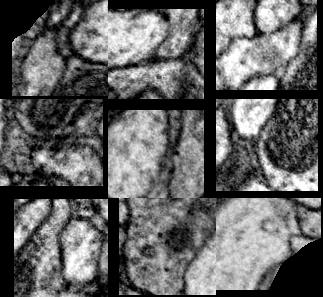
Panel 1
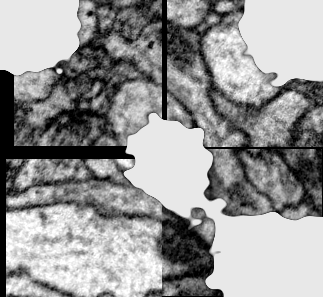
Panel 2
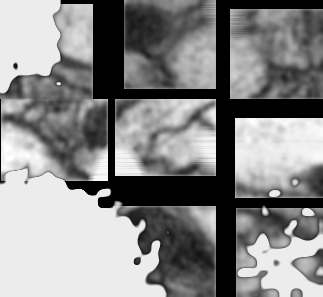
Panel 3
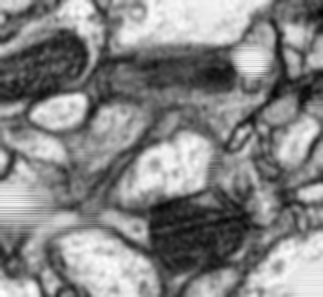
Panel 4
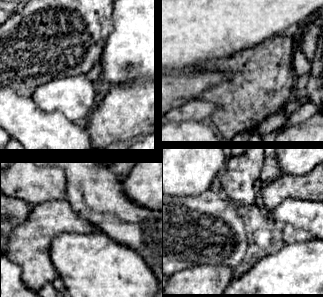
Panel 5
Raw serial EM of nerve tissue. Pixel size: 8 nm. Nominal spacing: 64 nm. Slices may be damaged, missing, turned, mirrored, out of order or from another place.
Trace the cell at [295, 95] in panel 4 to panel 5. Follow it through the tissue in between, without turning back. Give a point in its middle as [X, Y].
[274, 123]

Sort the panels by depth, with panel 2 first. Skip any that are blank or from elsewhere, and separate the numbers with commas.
2, 3, 5, 1, 4

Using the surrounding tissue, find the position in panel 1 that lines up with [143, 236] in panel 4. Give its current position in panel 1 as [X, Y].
[108, 77]

